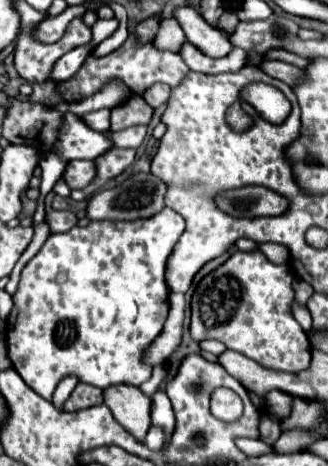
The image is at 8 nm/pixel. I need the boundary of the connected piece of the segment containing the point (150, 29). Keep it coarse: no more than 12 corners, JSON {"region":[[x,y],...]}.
{"region":[[149,17],[136,27],[139,43],[156,36],[160,21]]}

